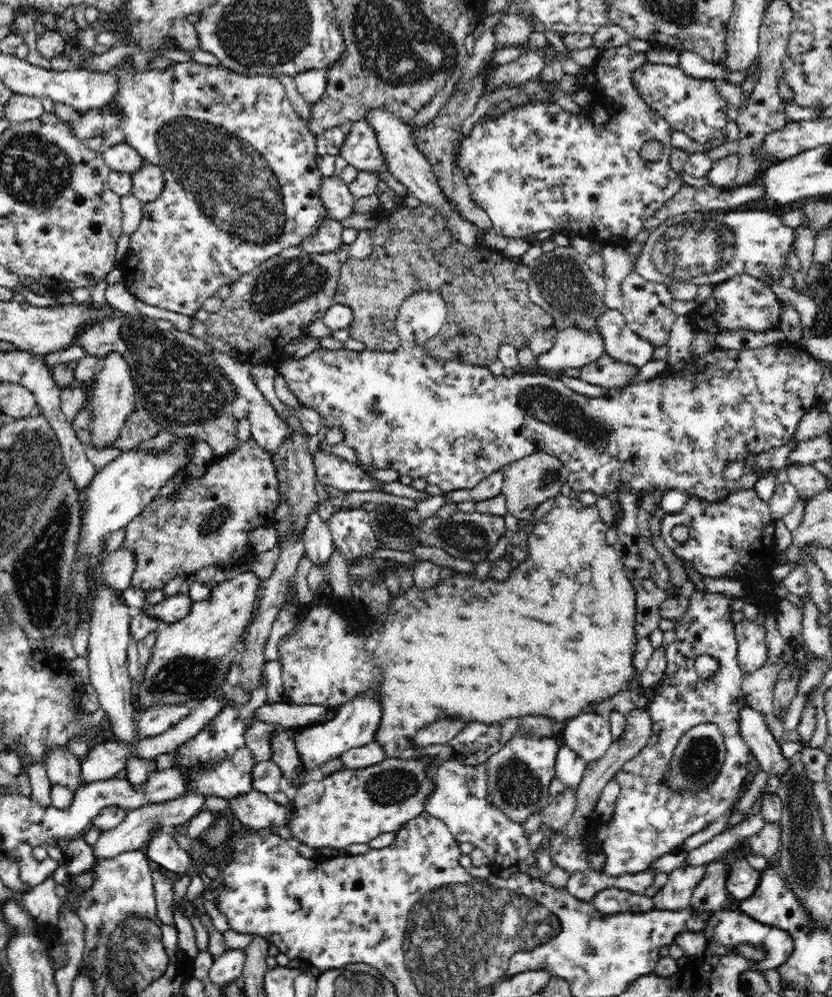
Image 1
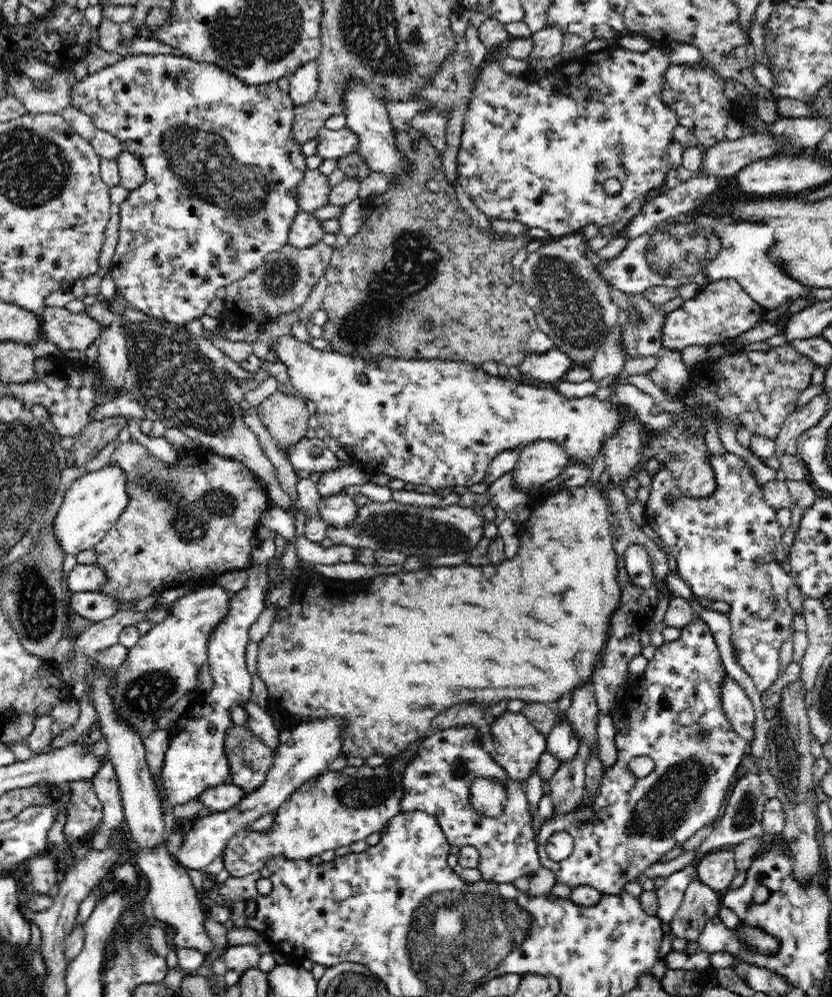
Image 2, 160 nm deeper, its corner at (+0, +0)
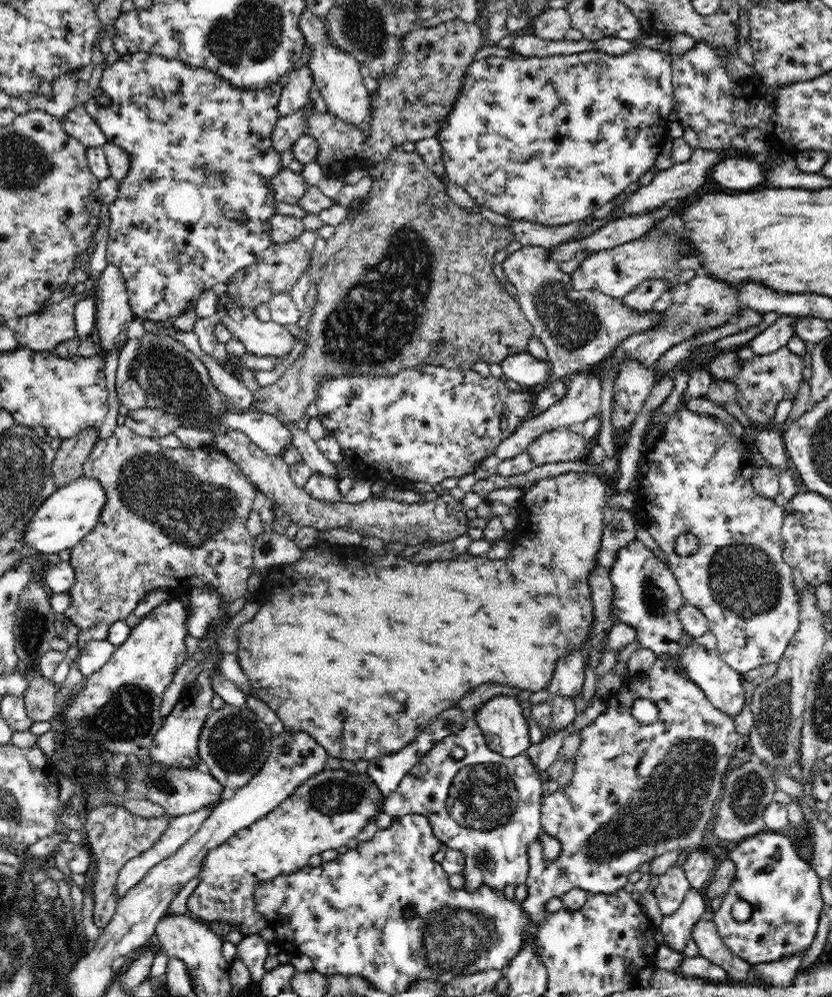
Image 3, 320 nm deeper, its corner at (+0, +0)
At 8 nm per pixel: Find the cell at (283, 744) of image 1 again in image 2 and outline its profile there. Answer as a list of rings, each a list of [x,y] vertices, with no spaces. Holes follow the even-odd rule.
[[[251,699],[244,701],[241,707],[246,711],[247,725],[250,730],[258,737],[258,740],[268,745],[275,753],[277,751],[275,748],[278,746],[278,735],[282,728],[274,725],[274,718],[268,714],[268,710],[262,709]]]

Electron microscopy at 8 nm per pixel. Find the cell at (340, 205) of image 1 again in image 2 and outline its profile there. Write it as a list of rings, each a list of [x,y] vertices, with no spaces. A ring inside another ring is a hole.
[[[318,169],[304,171],[297,188],[299,210],[312,213],[313,210],[329,204],[328,193],[331,188],[332,186],[328,186],[327,176]]]

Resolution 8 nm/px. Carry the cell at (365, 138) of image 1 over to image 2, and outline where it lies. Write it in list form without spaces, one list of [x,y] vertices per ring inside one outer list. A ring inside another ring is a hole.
[[[347,127],[339,130],[319,128],[316,138],[315,155],[324,160],[338,161],[350,154],[358,153],[359,138],[355,132]]]

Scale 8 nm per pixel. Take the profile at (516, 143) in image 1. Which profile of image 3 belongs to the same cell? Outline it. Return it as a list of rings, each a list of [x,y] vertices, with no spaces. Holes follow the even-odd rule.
[[[638,48],[622,56],[612,56],[592,49],[580,54],[519,57],[518,59],[492,55],[472,61],[463,78],[463,90],[455,98],[450,115],[447,116],[446,126],[434,136],[442,149],[442,161],[444,161],[447,180],[462,186],[478,204],[489,208],[492,212],[503,214],[508,219],[526,220],[550,227],[590,220],[594,210],[604,206],[621,192],[629,191],[628,184],[632,182],[639,184],[638,178],[642,174],[648,174],[648,170],[654,166],[656,156],[662,154],[662,146],[664,146],[666,130],[670,122],[667,118],[675,106],[671,60],[671,54],[660,52],[659,49]]]

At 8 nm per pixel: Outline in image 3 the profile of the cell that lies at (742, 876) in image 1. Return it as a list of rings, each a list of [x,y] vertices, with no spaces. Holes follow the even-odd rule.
[[[694,850],[684,854],[679,866],[684,869],[690,887],[702,890],[712,880],[712,874],[718,866],[715,861],[714,856]]]

